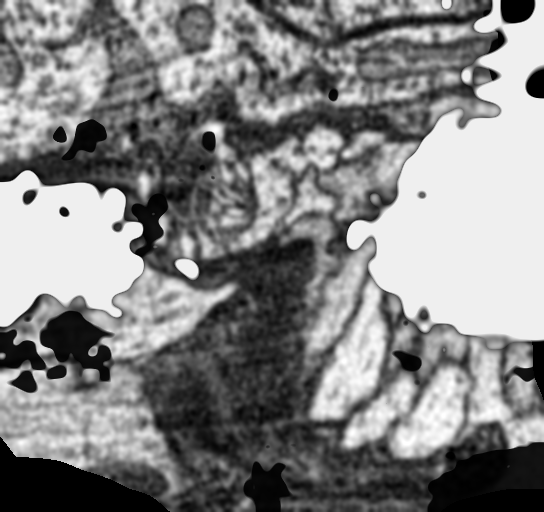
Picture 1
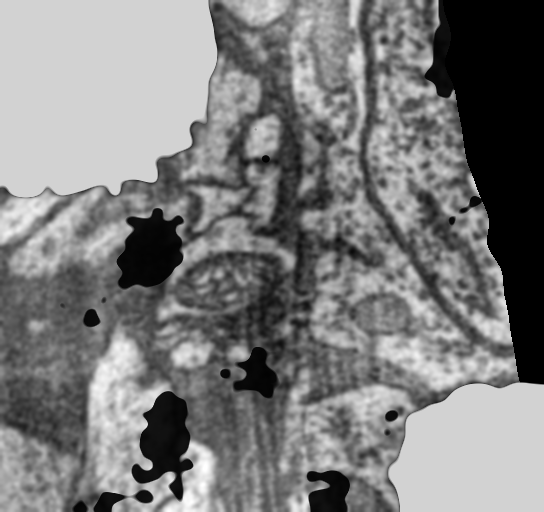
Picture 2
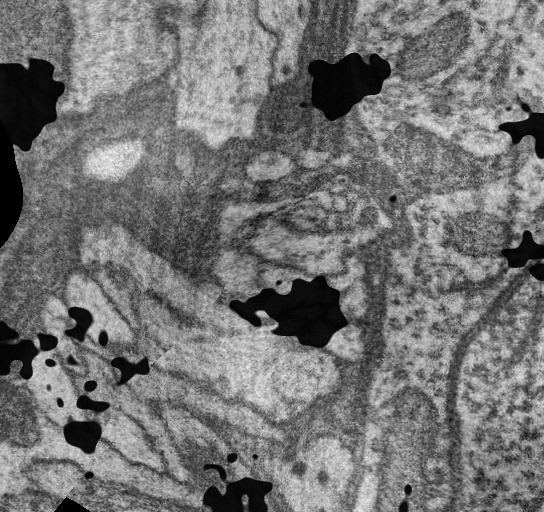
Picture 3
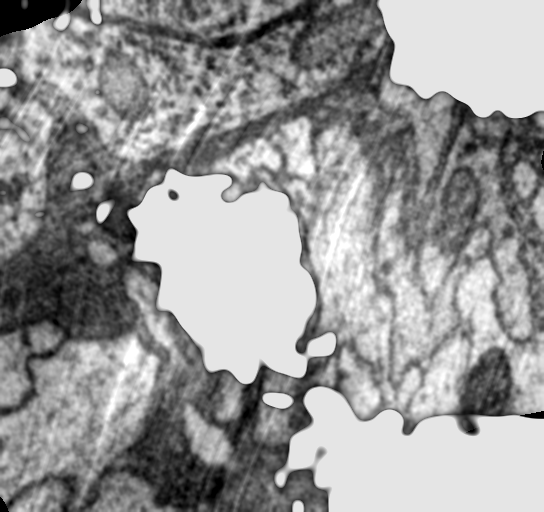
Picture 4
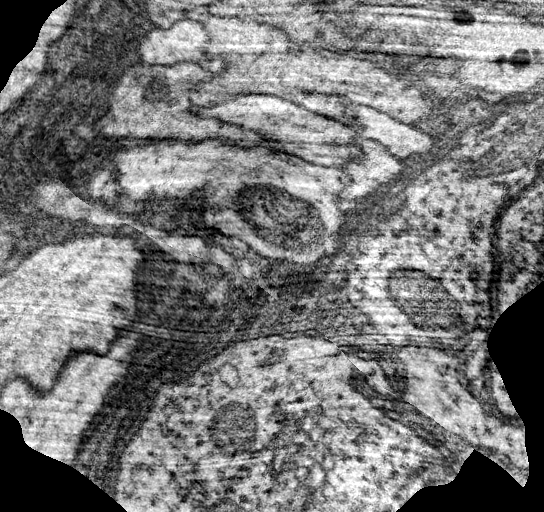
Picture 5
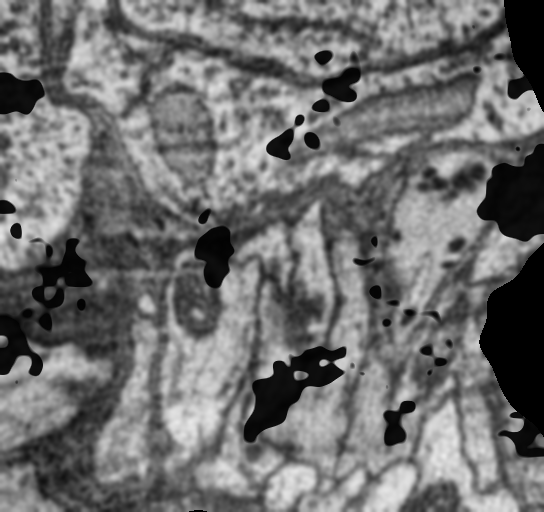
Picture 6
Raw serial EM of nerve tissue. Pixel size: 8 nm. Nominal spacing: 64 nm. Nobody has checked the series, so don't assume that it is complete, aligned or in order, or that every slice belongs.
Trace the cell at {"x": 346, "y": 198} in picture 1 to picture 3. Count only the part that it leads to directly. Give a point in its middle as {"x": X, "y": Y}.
{"x": 200, "y": 340}

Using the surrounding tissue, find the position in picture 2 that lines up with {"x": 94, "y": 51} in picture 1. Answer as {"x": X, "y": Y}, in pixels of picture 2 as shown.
{"x": 407, "y": 398}

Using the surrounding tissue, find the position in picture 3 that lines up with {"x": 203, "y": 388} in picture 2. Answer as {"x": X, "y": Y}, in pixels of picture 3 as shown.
{"x": 292, "y": 133}

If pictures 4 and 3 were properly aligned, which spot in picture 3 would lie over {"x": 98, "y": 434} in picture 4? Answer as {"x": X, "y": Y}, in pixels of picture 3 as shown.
{"x": 208, "y": 47}

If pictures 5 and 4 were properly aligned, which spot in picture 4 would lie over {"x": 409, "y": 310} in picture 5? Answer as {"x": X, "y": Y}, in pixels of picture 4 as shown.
{"x": 113, "y": 103}

